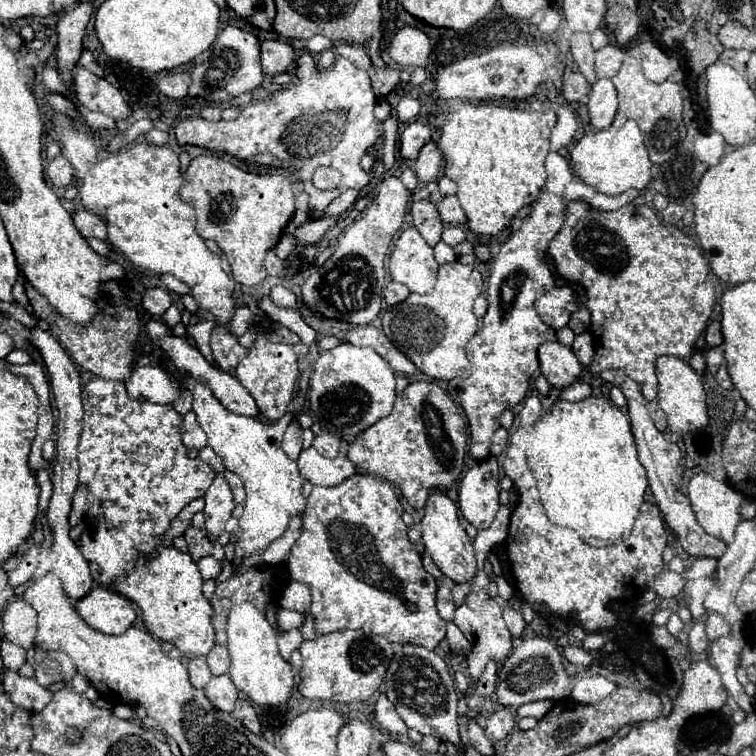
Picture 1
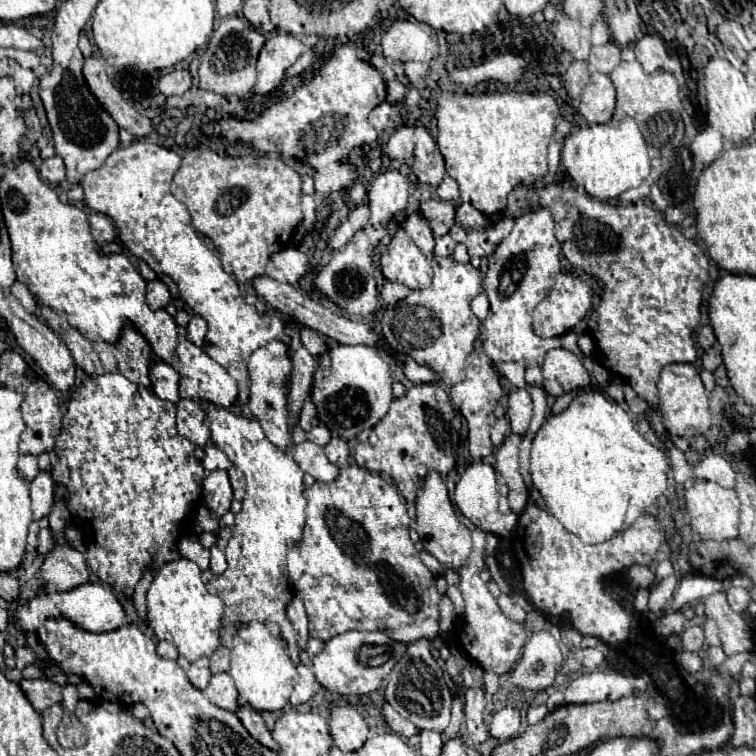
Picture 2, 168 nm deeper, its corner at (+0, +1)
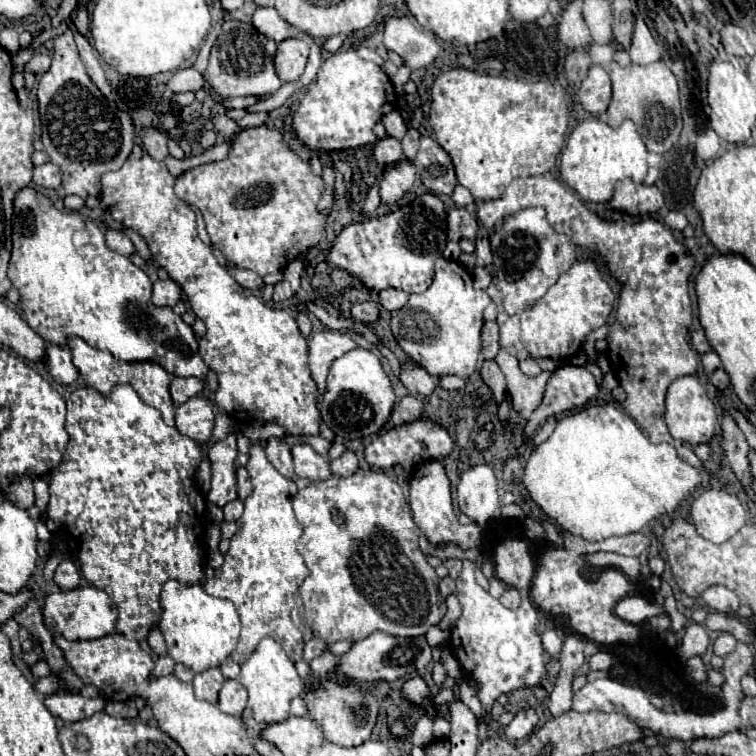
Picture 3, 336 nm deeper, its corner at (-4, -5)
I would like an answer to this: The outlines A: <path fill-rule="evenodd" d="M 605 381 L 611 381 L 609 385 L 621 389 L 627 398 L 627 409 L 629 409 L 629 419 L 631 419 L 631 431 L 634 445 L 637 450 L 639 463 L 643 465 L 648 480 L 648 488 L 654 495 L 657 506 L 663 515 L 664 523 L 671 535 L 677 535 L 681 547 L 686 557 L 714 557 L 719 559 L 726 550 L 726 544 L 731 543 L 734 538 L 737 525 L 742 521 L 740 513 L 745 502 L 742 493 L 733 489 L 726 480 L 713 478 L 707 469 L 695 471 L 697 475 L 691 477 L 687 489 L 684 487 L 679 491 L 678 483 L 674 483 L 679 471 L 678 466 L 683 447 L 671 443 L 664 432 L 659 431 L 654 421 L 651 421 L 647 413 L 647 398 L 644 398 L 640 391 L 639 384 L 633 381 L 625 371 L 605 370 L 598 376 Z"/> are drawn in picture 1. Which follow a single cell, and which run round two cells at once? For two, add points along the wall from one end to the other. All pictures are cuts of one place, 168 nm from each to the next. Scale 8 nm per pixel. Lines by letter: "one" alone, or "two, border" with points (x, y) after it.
A: two, border (684, 490), (698, 524), (707, 533), (719, 538), (725, 544)

